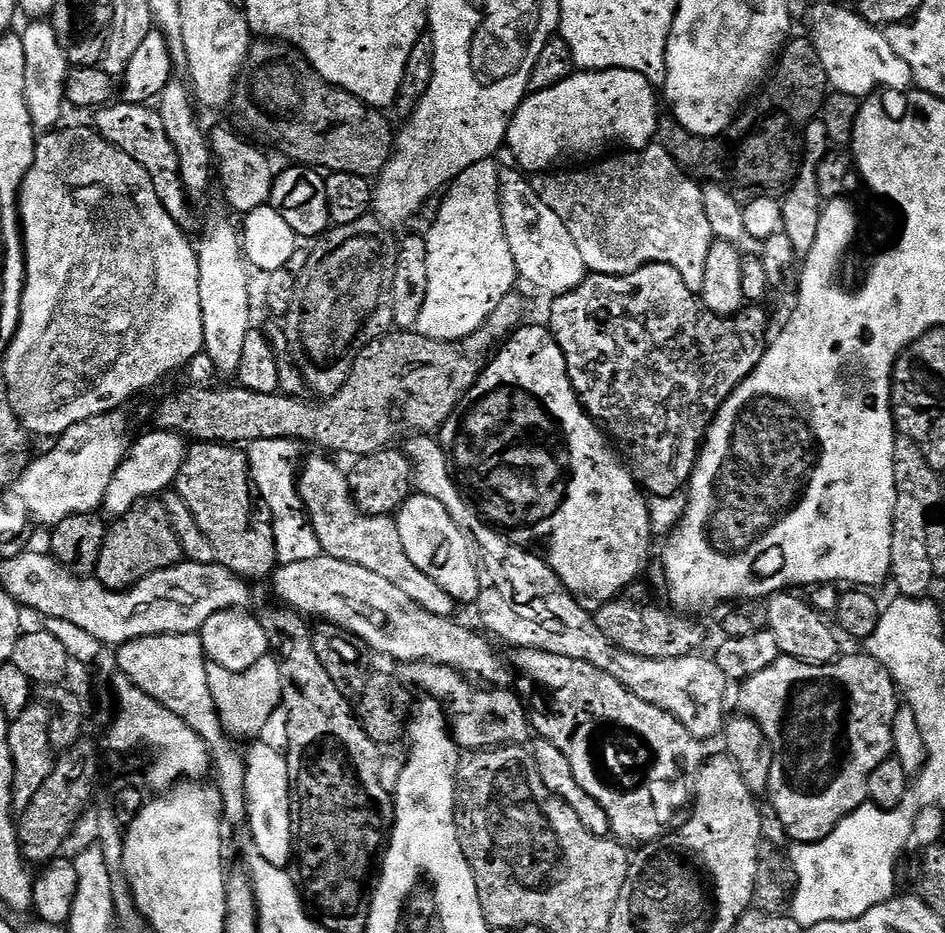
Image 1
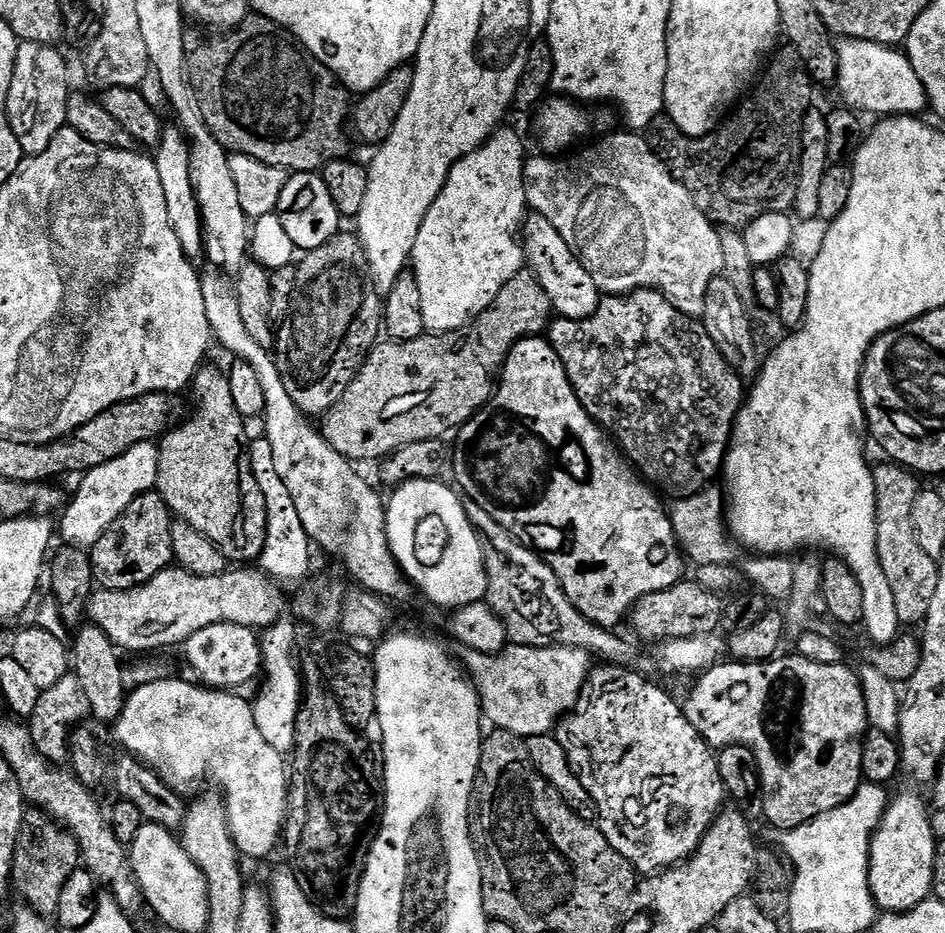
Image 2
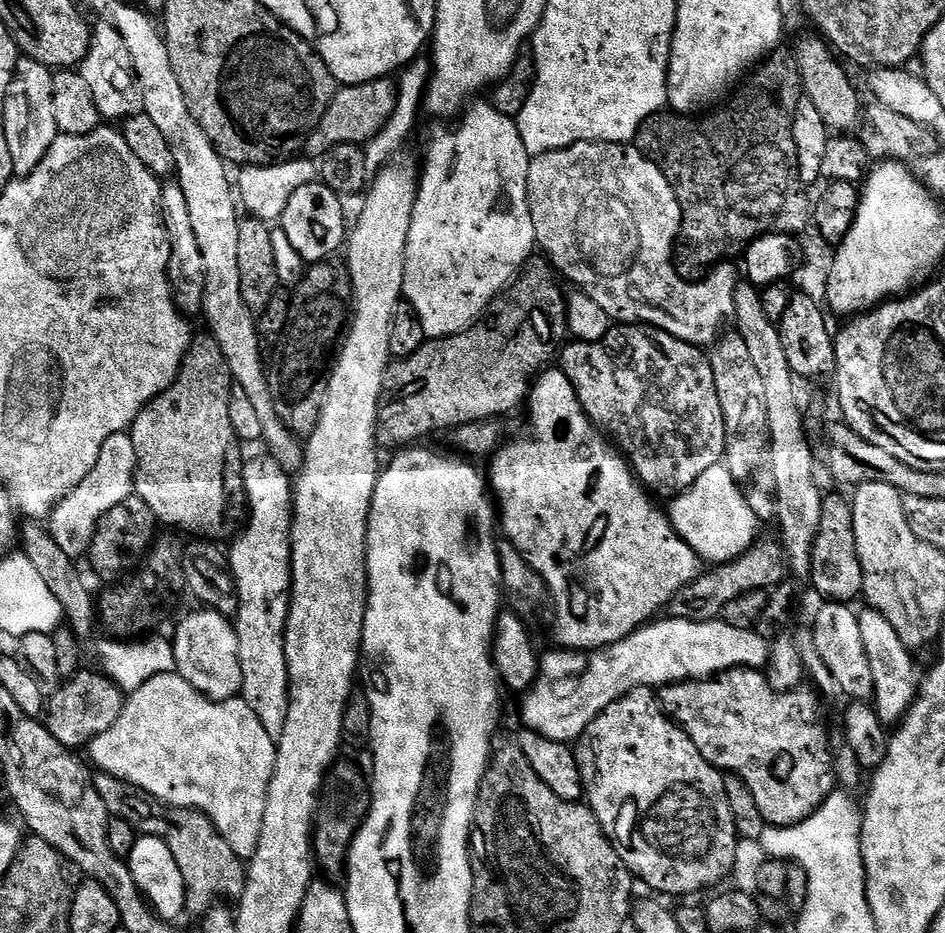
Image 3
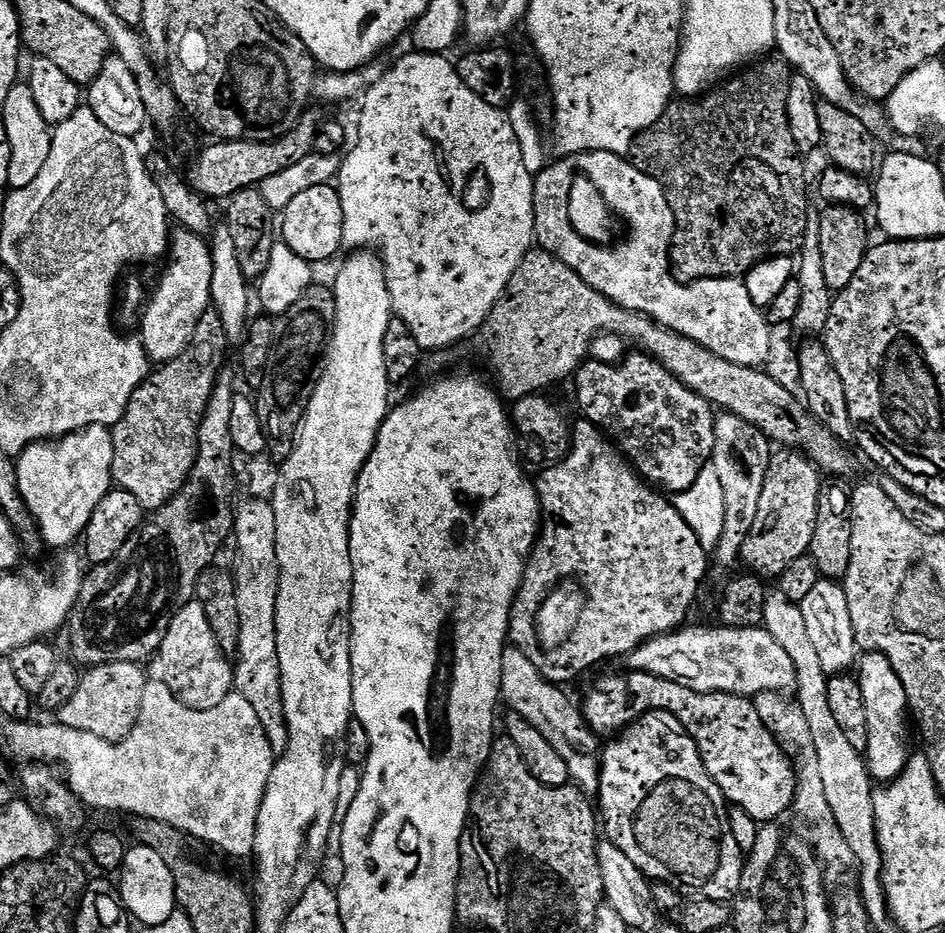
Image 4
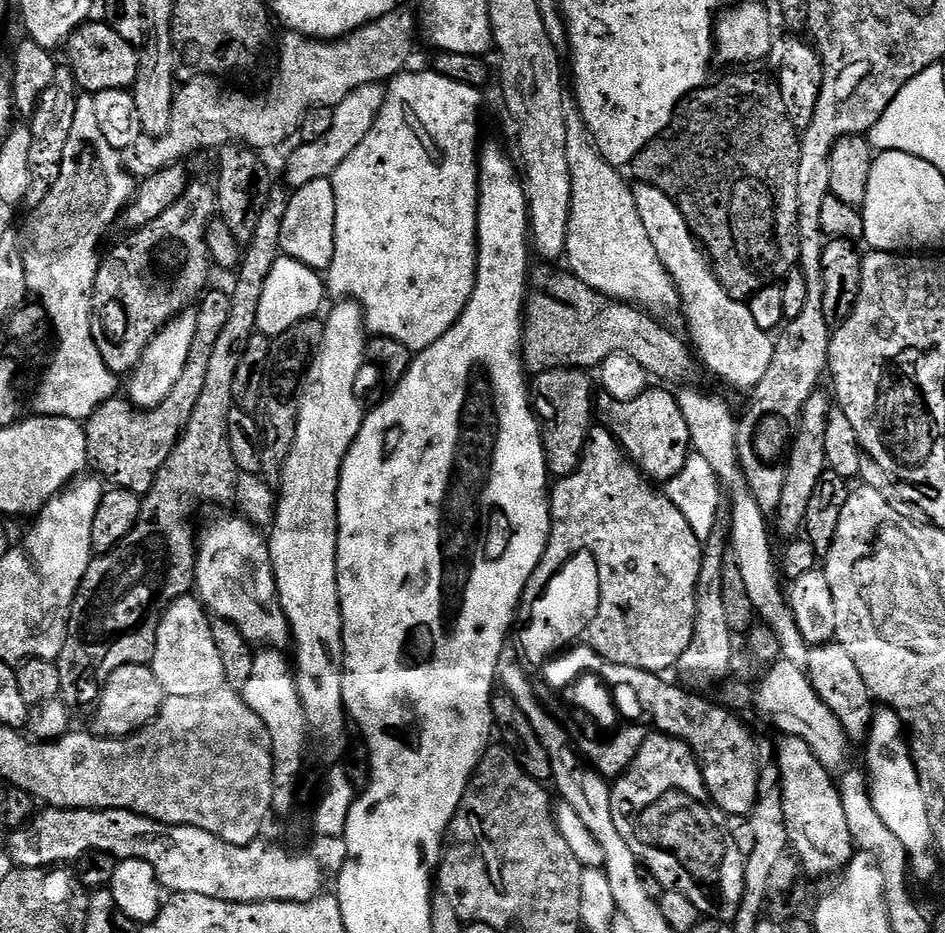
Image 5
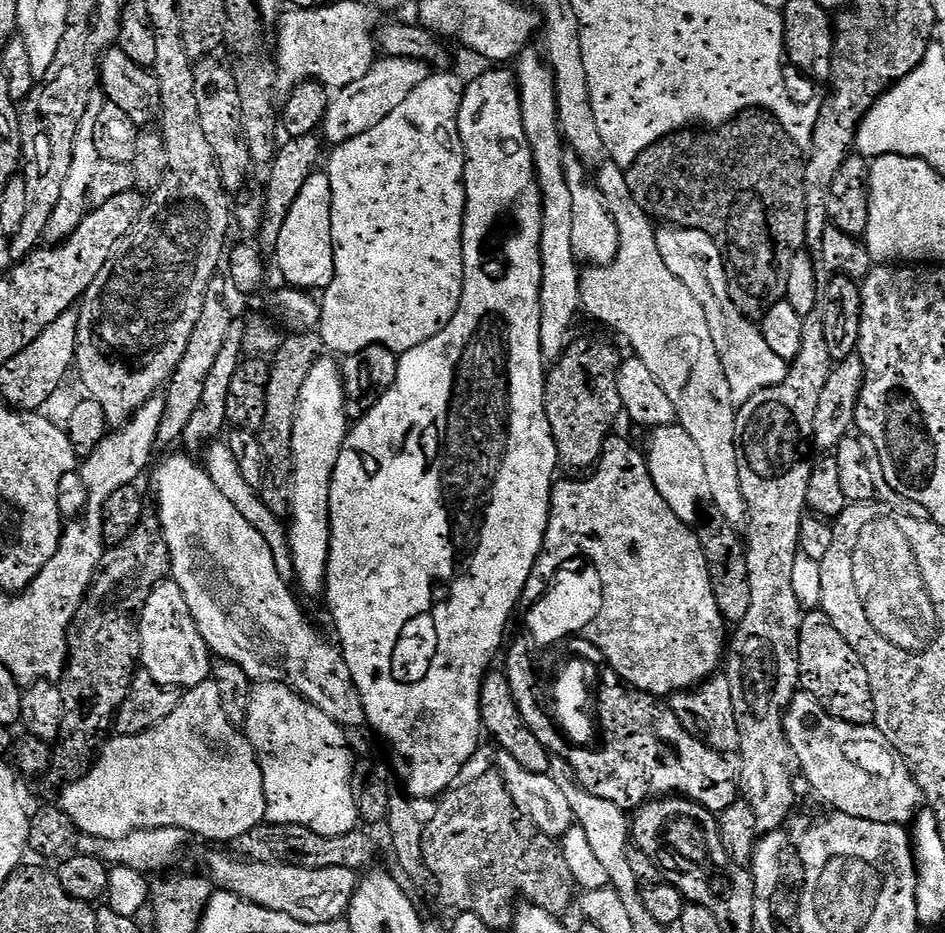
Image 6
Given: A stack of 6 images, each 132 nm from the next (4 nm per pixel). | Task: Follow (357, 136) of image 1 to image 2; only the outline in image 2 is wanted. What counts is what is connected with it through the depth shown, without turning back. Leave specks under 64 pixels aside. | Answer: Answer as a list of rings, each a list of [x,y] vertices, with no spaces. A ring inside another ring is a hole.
[[[249,14],[242,21],[239,28],[213,36],[216,36],[213,40],[207,40],[200,32],[185,31],[184,46],[186,48],[188,77],[194,88],[194,94],[198,98],[198,106],[202,108],[202,118],[206,118],[206,126],[210,130],[210,134],[214,134],[214,138],[218,138],[218,142],[222,147],[228,149],[229,153],[249,156],[266,166],[282,168],[289,174],[297,172],[319,173],[325,164],[349,155],[348,136],[344,133],[344,127],[349,127],[350,113],[354,107],[353,101],[350,99],[350,93],[340,83],[339,78],[325,64],[318,62],[318,58],[314,58],[314,54],[307,52],[303,44],[292,33],[286,31],[285,28],[279,28],[270,18],[259,14]]]

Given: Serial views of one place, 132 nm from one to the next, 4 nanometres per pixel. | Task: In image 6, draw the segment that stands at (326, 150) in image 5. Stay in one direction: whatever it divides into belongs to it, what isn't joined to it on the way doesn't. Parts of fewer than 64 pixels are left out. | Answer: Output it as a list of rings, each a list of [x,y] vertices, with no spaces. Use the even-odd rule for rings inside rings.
[[[393,56],[377,59],[370,74],[358,78],[358,82],[350,82],[350,86],[339,89],[329,99],[322,125],[323,139],[327,143],[329,140],[329,145],[335,146],[350,142],[350,138],[358,138],[358,134],[366,134],[366,130],[374,130],[374,126],[378,126],[382,118],[389,116],[397,106],[402,106],[406,97],[414,94],[414,90],[422,86],[422,82],[426,82],[429,74],[429,65],[423,64],[421,60]]]

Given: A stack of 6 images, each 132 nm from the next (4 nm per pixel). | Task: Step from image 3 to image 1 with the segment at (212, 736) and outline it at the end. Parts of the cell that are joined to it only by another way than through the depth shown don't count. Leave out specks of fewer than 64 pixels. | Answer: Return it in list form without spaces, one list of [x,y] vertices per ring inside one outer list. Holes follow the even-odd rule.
[[[256,742],[244,756],[245,772],[242,775],[242,791],[246,804],[246,828],[252,831],[251,847],[266,858],[270,866],[287,869],[290,864],[290,778],[285,753],[270,750],[270,746]]]

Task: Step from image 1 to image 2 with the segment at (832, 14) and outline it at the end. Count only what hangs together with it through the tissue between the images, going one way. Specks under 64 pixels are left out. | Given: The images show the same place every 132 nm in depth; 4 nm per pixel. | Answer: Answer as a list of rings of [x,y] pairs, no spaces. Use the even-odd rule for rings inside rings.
[[[841,39],[836,46],[836,57],[838,58],[836,84],[844,95],[843,103],[847,107],[861,113],[877,112],[877,117],[880,118],[919,117],[920,111],[929,107],[926,90],[918,74],[914,74],[914,66],[910,66],[903,51],[886,44]]]

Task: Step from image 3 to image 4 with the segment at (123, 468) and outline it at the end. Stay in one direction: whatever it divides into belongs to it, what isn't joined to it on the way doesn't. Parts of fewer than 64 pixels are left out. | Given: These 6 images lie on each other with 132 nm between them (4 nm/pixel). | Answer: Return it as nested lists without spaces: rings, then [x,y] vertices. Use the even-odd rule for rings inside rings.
[[[100,423],[72,432],[55,443],[41,442],[15,457],[20,496],[36,520],[45,545],[66,550],[81,539],[98,503],[112,490],[113,438],[111,429]]]

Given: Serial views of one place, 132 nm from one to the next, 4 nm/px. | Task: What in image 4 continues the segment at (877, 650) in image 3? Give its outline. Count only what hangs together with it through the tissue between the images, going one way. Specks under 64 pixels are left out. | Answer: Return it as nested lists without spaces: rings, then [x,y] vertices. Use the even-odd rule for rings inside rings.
[[[881,652],[865,653],[858,660],[858,679],[862,686],[862,699],[866,702],[866,730],[868,731],[868,751],[866,759],[868,771],[871,772],[873,781],[887,782],[897,780],[904,773],[904,767],[910,759],[908,752],[908,720],[910,724],[910,712],[906,690],[902,686],[902,680],[894,674],[894,668]]]

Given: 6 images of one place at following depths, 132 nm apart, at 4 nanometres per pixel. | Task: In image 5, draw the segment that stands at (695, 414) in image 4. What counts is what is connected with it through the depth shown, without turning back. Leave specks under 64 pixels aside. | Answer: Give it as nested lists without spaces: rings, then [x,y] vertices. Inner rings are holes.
[[[649,386],[630,402],[603,394],[597,395],[594,400],[594,412],[599,423],[610,430],[628,459],[652,482],[667,482],[674,478],[674,474],[686,466],[686,458],[693,451],[690,426],[686,426],[686,418],[682,418],[679,399],[664,388],[667,387]]]

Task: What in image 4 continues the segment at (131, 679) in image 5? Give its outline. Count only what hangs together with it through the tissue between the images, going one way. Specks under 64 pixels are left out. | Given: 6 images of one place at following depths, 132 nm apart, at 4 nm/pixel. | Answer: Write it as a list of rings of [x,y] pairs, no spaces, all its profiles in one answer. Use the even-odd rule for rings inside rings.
[[[110,662],[91,665],[81,675],[78,691],[70,702],[62,706],[58,713],[58,722],[70,726],[70,730],[82,730],[82,734],[94,734],[94,738],[109,740],[115,744],[125,740],[138,722],[142,710],[142,694],[146,694],[149,677],[144,676],[145,669],[134,662]]]

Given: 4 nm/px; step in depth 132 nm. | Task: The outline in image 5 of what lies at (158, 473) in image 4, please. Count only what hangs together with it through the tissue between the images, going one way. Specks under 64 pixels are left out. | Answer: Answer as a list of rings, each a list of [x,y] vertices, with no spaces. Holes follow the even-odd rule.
[[[205,291],[198,301],[198,327],[194,330],[194,346],[190,346],[186,370],[182,370],[182,378],[178,378],[178,383],[174,385],[174,390],[170,390],[166,402],[156,408],[141,410],[127,399],[113,398],[98,406],[98,410],[94,410],[94,414],[83,425],[91,467],[109,485],[137,494],[148,492],[150,486],[154,486],[158,470],[162,470],[166,458],[170,458],[170,450],[174,450],[178,438],[186,430],[190,414],[194,414],[194,402],[198,402],[202,389],[206,386],[206,373],[210,371],[214,345],[218,342],[226,321],[230,319],[229,293],[212,291]]]

